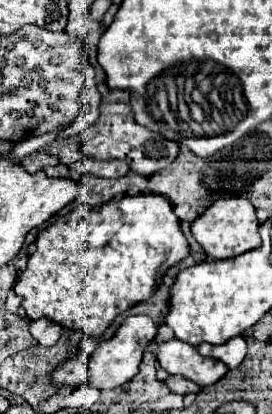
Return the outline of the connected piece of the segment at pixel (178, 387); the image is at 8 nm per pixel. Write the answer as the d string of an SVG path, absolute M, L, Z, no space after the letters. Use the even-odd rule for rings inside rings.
M170 376L170 378L166 380L166 384L168 384L168 388L170 388L174 394L180 394L180 396L186 396L186 394L190 394L190 392L198 394L198 392L202 390L196 382L192 382L192 380L188 380L188 378L182 378L182 376Z

